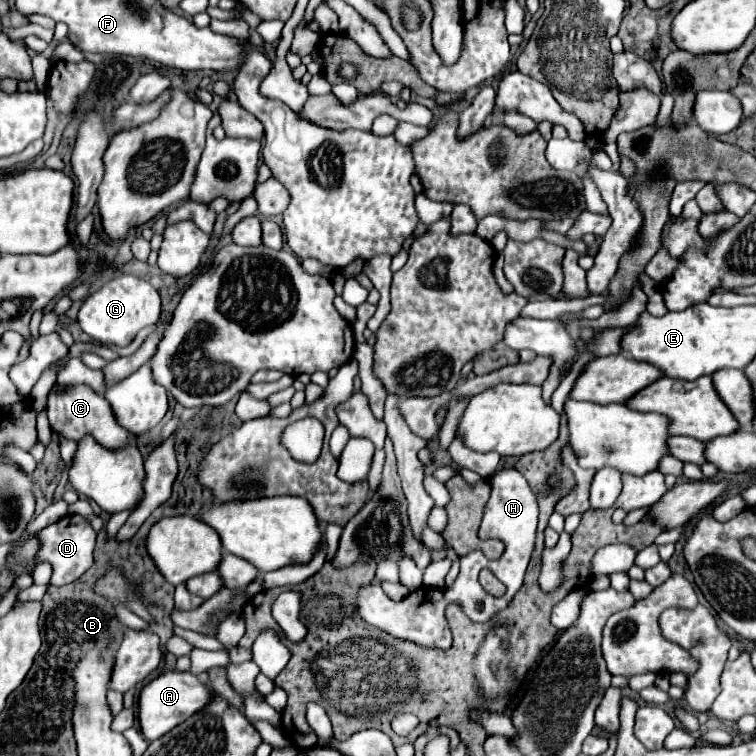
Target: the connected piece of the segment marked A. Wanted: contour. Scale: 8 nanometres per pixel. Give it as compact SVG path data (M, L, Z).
M161 671L155 679L151 679L139 693L137 699L137 717L141 725L141 733L147 741L155 741L161 735L169 733L173 727L177 727L181 721L189 719L195 711L203 709L203 705L209 701L211 689L205 685L203 679L189 671Z

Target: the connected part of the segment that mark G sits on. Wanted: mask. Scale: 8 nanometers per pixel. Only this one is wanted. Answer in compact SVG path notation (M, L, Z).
M121 275L107 281L99 291L91 293L77 315L79 327L101 345L127 347L135 335L149 325L155 325L161 315L161 297L159 293L143 279L135 275Z

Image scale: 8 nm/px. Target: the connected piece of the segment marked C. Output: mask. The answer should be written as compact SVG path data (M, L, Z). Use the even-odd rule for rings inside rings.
M55 383L53 389L49 391L47 415L49 415L51 429L73 441L79 441L87 433L91 433L107 449L117 449L125 443L135 441L135 437L129 431L125 431L117 425L113 411L109 409L109 403L105 401L105 397L95 393L89 385L59 385L59 383Z

